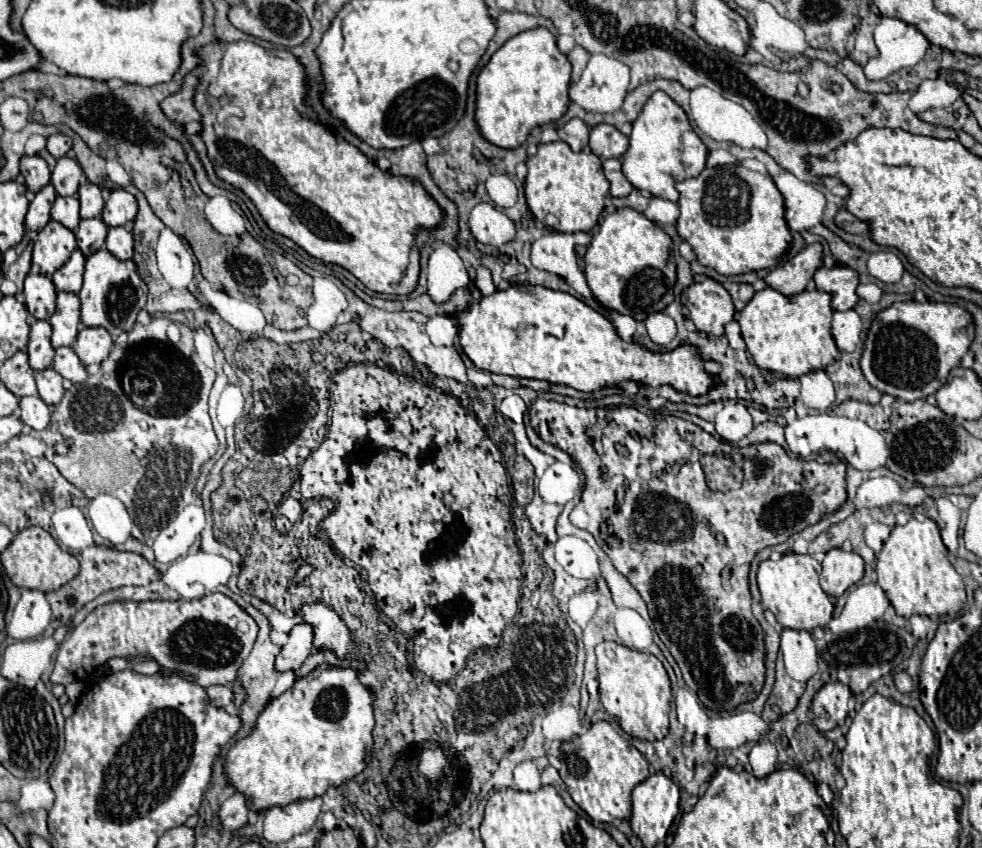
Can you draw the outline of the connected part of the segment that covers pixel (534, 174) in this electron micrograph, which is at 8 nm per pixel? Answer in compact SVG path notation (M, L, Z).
M564 141L540 143L538 153L528 157L528 175L524 183L526 203L532 215L538 221L544 221L546 215L558 217L560 233L590 233L598 223L598 217L604 209L604 199L608 197L610 185L602 171L602 161L590 151L572 153Z

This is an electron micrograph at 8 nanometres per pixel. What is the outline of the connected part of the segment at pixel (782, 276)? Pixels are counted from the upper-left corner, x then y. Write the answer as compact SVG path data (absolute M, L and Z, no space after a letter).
M806 245L796 257L788 263L772 269L764 281L770 289L780 291L782 295L798 295L812 281L816 269L822 265L822 245Z

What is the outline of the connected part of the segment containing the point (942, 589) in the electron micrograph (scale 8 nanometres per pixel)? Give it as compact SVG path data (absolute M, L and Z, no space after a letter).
M910 517L904 527L896 525L876 557L878 585L888 593L888 599L898 615L956 615L966 603L962 577L948 559L948 549L940 539L938 525L928 519Z

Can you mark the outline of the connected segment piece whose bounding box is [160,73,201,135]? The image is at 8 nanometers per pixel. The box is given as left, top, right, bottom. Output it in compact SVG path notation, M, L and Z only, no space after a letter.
M188 73L182 81L182 89L160 103L168 121L182 125L187 135L197 134L201 129L200 113L192 105L192 93L196 91L196 73Z

